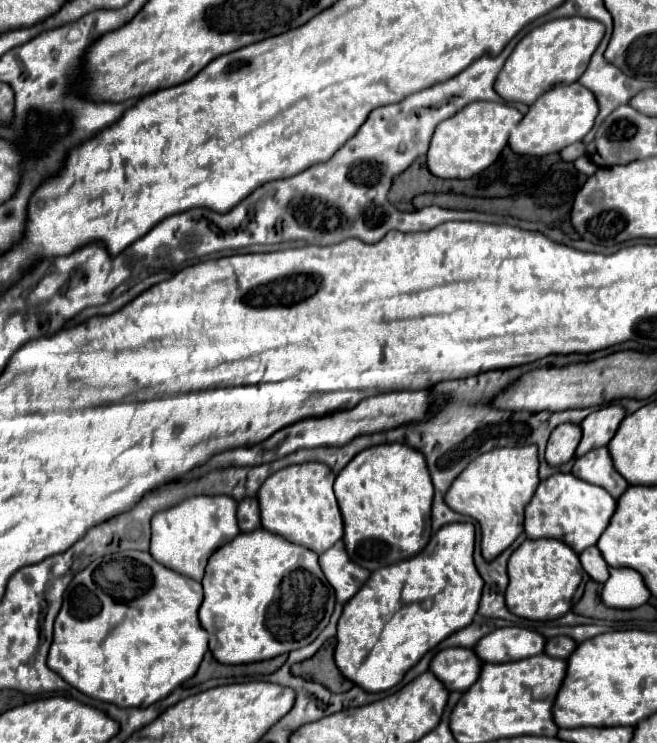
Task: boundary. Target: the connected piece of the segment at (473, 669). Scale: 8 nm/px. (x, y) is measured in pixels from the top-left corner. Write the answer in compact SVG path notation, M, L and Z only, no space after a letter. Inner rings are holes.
M452 647L440 651L432 663L430 671L444 683L448 691L468 691L480 677L482 659L466 647Z

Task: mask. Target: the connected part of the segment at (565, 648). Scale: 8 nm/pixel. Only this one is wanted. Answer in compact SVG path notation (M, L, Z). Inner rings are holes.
M552 637L546 641L546 655L558 657L558 659L568 659L572 651L576 649L576 643L572 637Z

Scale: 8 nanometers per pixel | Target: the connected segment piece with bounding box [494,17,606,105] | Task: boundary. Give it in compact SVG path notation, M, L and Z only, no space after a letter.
M566 17L548 21L536 29L532 29L512 51L504 69L496 79L496 93L504 101L520 101L532 105L540 93L548 91L560 83L574 83L586 71L588 61L600 41L604 39L604 25L594 19L584 17Z

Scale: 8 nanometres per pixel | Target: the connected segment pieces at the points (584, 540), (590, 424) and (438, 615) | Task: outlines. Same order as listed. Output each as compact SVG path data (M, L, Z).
M554 473L546 481L540 481L532 501L526 505L524 531L530 539L552 537L574 547L576 553L582 553L586 547L598 543L602 531L606 529L616 501L598 485L580 481L572 473Z
M608 405L598 411L592 411L582 423L582 441L576 449L576 457L588 453L590 449L604 447L610 443L614 433L618 431L622 419L626 417L626 409L620 405Z
M450 523L438 529L424 551L420 551L416 557L398 561L384 569L376 569L370 575L360 593L356 593L356 597L344 605L342 617L338 621L338 643L334 659L346 679L354 681L368 693L386 691L398 685L404 673L412 669L440 641L472 623L484 587L472 557L474 543L476 531L472 523Z

